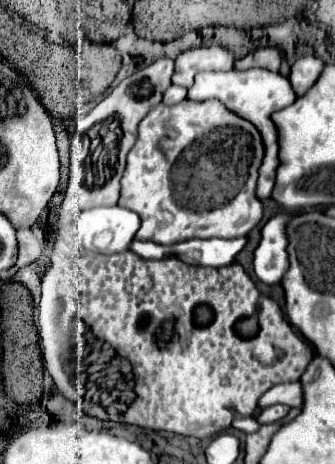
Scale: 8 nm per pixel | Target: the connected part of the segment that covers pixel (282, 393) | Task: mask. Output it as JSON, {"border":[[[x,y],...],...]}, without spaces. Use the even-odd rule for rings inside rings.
{"border":[[[300,382],[272,386],[272,388],[260,398],[260,408],[272,406],[272,404],[286,404],[286,406],[290,406],[290,408],[300,408],[300,406],[302,406]]]}

